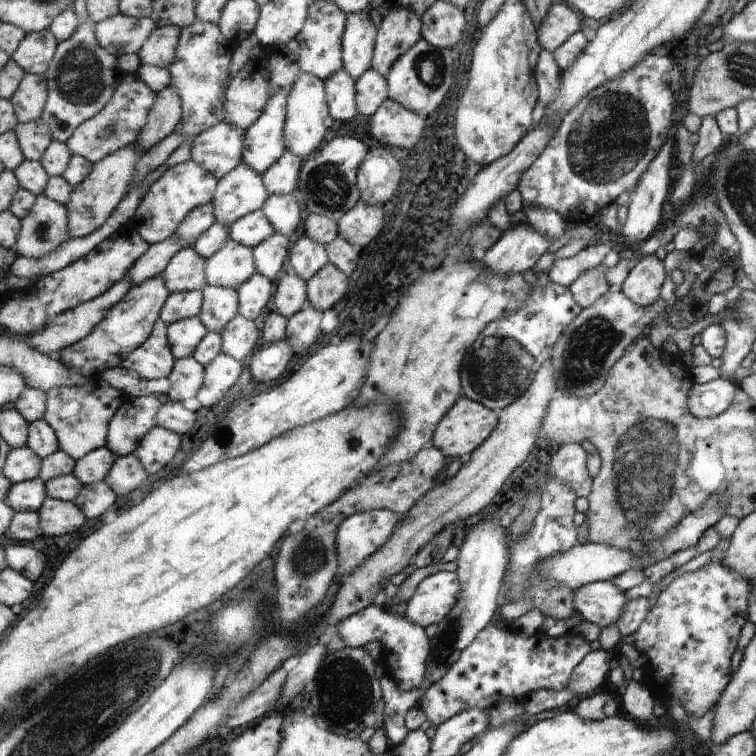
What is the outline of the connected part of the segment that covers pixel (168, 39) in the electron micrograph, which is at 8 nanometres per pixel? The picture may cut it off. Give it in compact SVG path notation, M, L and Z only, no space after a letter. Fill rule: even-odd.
M174 25L157 27L137 52L142 65L167 68L174 60L181 30Z

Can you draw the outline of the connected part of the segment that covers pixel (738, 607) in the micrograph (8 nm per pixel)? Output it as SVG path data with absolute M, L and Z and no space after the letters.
M721 561L680 574L659 594L654 606L650 607L633 634L634 648L638 650L639 656L644 656L647 660L644 667L646 680L640 684L650 688L655 700L662 699L666 706L670 700L676 700L694 718L702 718L717 704L732 680L732 654L736 650L742 626L748 622L748 596L748 582Z

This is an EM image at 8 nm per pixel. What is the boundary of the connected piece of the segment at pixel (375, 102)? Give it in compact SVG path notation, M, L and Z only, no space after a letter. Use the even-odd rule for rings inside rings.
M370 68L357 80L357 109L364 116L371 114L388 96L387 80Z

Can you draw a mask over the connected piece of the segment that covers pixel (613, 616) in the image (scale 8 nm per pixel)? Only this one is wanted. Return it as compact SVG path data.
M594 581L585 584L573 592L573 606L580 612L583 621L597 624L600 628L611 625L621 616L621 608L625 607L627 599L622 595L615 581Z

